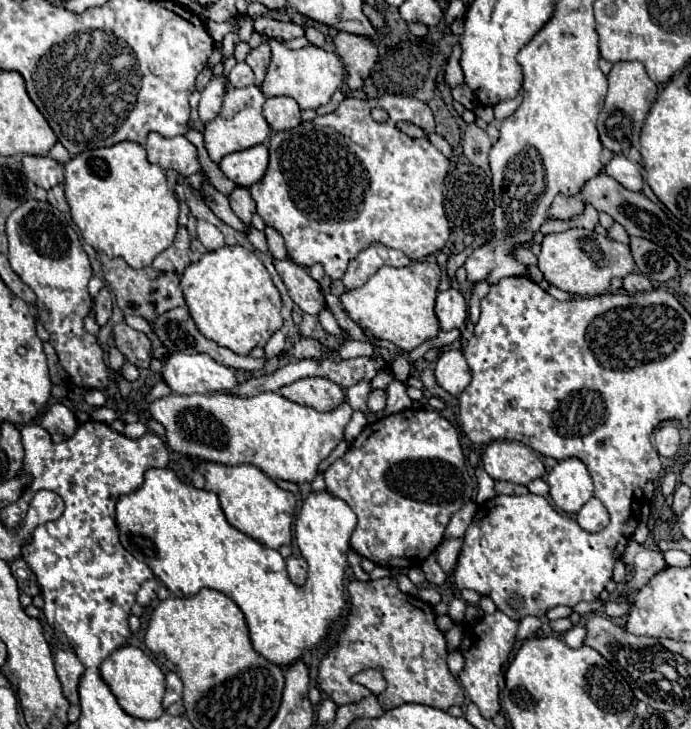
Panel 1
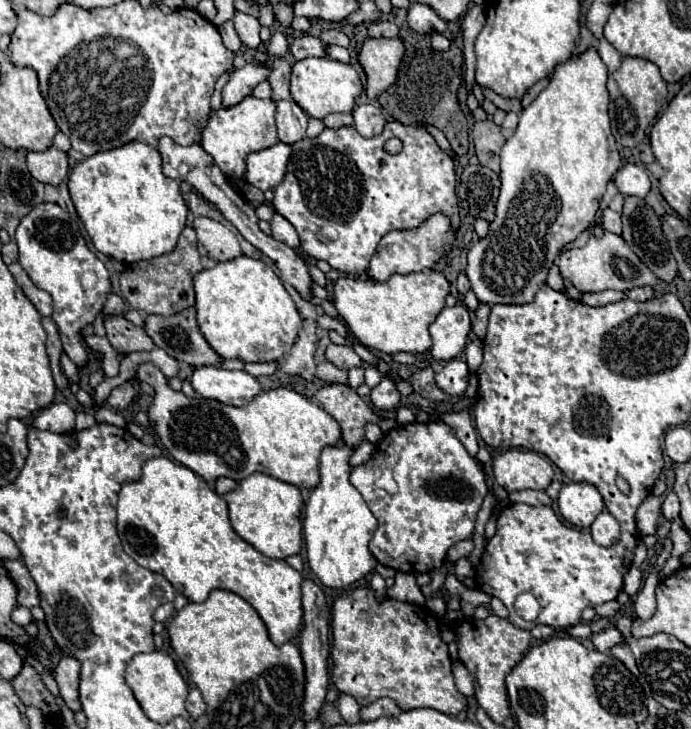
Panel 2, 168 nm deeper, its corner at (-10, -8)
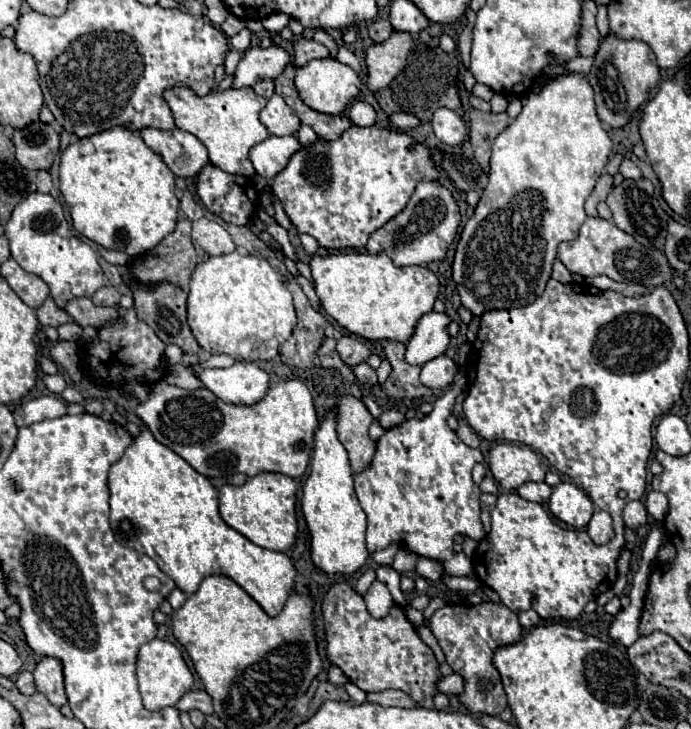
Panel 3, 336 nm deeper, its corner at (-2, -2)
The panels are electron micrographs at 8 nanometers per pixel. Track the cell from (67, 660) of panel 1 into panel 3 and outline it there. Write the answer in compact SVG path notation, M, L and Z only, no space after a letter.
M42 658L34 668L34 680L36 680L36 690L42 692L48 698L48 702L54 704L56 708L62 708L68 702L64 692L64 674L60 660Z

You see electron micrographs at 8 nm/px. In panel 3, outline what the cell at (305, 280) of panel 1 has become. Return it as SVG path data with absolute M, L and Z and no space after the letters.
M142 128L140 136L180 178L194 178L198 174L198 168L202 168L202 164L208 164L206 146L186 130Z

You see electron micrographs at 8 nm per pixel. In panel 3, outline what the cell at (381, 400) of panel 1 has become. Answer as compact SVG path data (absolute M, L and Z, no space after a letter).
M366 362L358 364L358 366L354 368L354 374L356 374L356 378L358 378L362 384L368 384L368 386L376 386L376 384L378 384L376 370L374 370L372 366L368 366Z

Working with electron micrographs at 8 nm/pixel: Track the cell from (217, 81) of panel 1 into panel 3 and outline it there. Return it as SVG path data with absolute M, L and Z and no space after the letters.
M282 46L248 48L248 52L242 56L242 60L236 68L234 88L254 86L256 82L260 82L264 78L276 80L288 64L290 64L290 54Z

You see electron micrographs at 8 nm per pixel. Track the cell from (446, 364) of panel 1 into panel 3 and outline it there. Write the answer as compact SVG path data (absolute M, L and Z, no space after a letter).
M438 356L422 366L420 382L432 390L444 390L452 384L456 374L456 364L448 356Z

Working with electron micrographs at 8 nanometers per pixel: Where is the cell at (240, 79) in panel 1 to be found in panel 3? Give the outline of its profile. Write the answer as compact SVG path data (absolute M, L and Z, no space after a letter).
M260 80L258 84L254 84L254 92L268 100L274 94L274 82L272 80Z

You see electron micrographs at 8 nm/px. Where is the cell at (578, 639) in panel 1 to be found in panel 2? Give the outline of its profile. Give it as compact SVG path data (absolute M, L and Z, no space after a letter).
M608 626L606 630L602 630L598 634L592 634L592 644L594 644L594 650L608 652L616 644L622 644L622 634L614 626Z

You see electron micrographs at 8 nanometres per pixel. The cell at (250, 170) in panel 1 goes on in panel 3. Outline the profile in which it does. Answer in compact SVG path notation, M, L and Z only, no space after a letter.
M270 136L250 150L250 158L256 172L272 180L278 172L282 172L282 168L286 168L292 154L298 150L300 142L296 136Z

